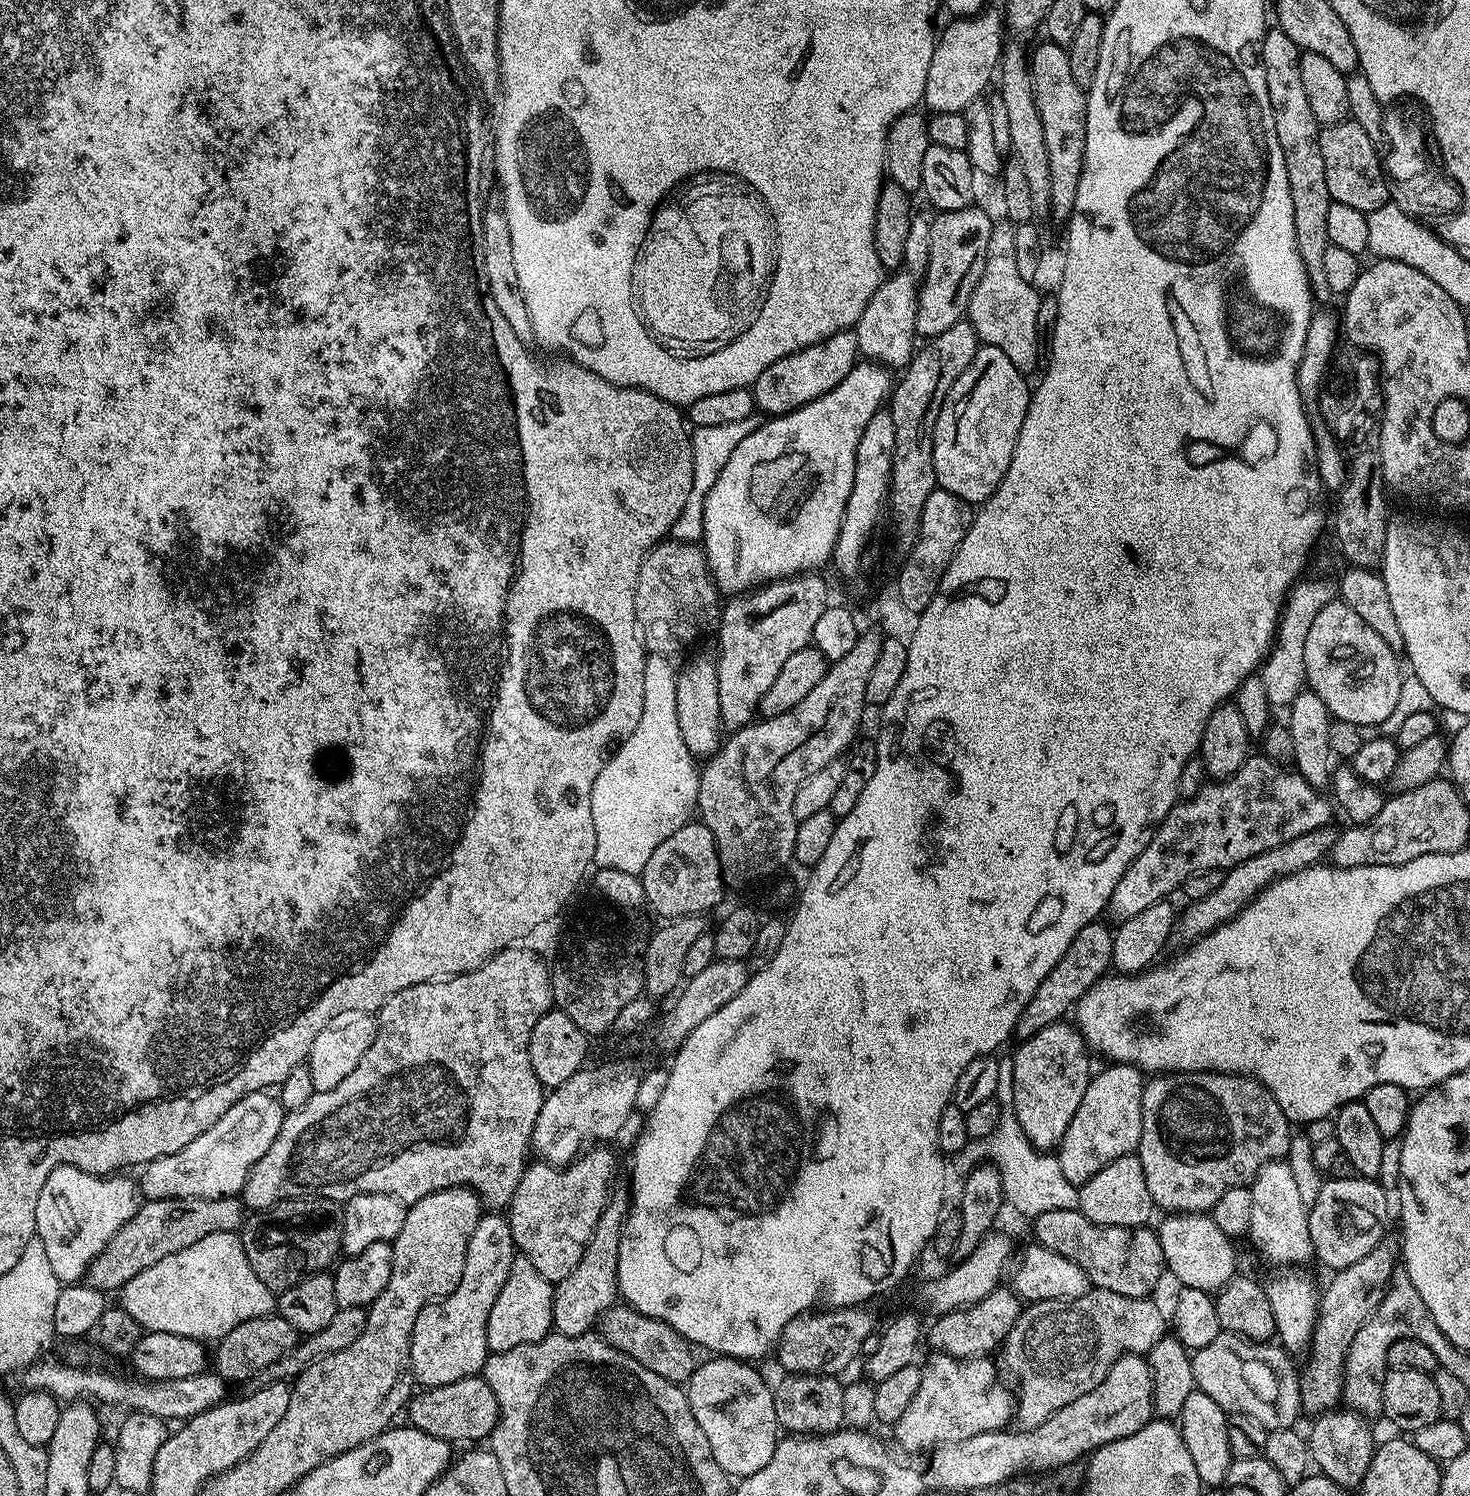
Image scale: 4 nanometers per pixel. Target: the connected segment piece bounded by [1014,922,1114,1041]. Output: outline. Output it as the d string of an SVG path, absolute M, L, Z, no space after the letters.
M1093 922L1082 926L1082 930L1078 930L1078 934L1070 942L1070 946L1066 946L1066 954L1062 954L1062 958L1058 958L1054 970L1050 970L1050 974L1046 974L1046 978L1042 978L1042 986L1038 986L1038 990L1034 990L1034 998L1030 998L1030 1002L1026 1002L1026 1010L1022 1010L1016 1023L1014 1036L1017 1041L1034 1038L1034 1034L1038 1034L1038 1030L1051 1024L1061 1023L1067 1017L1064 1015L1067 1012L1069 1015L1075 1009L1076 1003L1112 968L1113 929L1107 923L1104 923L1105 925L1100 923Z

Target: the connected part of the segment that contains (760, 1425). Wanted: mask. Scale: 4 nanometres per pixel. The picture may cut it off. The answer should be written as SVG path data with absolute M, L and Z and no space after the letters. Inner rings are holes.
M713 1355L712 1360L697 1363L692 1377L686 1385L686 1395L690 1402L690 1410L694 1410L694 1418L698 1418L698 1426L702 1426L702 1434L706 1434L706 1442L710 1442L710 1450L714 1450L714 1462L722 1466L722 1470L730 1478L743 1478L750 1474L758 1474L776 1449L778 1425L774 1414L773 1385L767 1384L760 1377L759 1367L751 1363L736 1360L733 1356Z

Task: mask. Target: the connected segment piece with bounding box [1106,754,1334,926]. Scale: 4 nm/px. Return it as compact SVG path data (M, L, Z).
M1263 754L1249 755L1230 778L1206 782L1193 797L1181 799L1168 811L1146 850L1118 878L1118 886L1108 899L1107 919L1119 926L1134 914L1142 914L1146 906L1171 897L1171 892L1175 888L1177 891L1194 870L1227 870L1246 862L1246 858L1254 858L1254 854L1298 838L1298 834L1329 827L1334 804L1324 795L1291 767L1275 764Z

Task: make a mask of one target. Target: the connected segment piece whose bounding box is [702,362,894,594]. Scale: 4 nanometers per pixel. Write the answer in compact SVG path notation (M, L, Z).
M858 362L850 370L850 374L846 374L846 378L842 378L842 382L838 382L838 386L834 386L834 390L822 394L822 398L814 398L814 402L806 402L806 406L793 412L787 412L784 416L765 419L760 428L746 434L746 438L742 438L742 442L734 447L734 452L730 454L726 466L722 467L721 473L714 481L714 486L706 494L702 503L702 509L704 509L704 540L702 539L704 557L708 560L708 569L711 570L712 578L716 581L717 589L721 593L743 594L753 586L771 584L773 580L789 580L792 576L812 574L820 570L824 563L832 560L832 551L836 549L840 527L848 509L848 499L854 490L854 470L856 469L854 458L858 454L858 442L862 438L862 430L866 430L866 422L870 422L870 418L874 418L874 414L885 407L893 387L893 373L883 364Z

